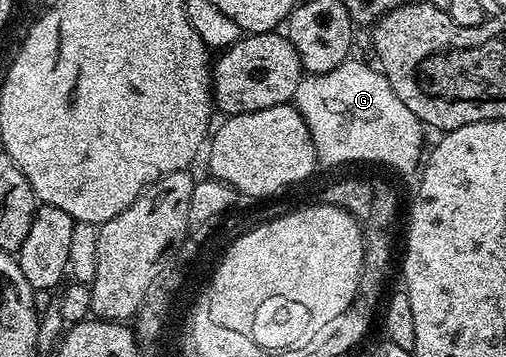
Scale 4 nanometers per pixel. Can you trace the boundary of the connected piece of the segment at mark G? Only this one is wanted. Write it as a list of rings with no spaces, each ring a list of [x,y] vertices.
[[[349,60],[325,74],[301,77],[294,105],[310,128],[321,163],[340,166],[343,162],[380,162],[384,158],[386,165],[404,174],[421,165],[425,127],[394,96],[390,84],[375,65]]]

